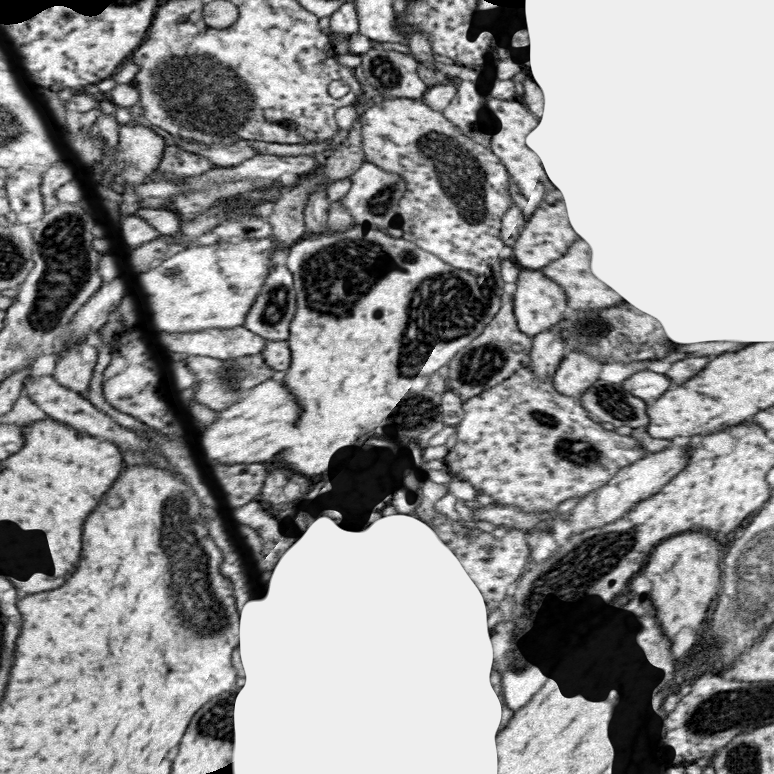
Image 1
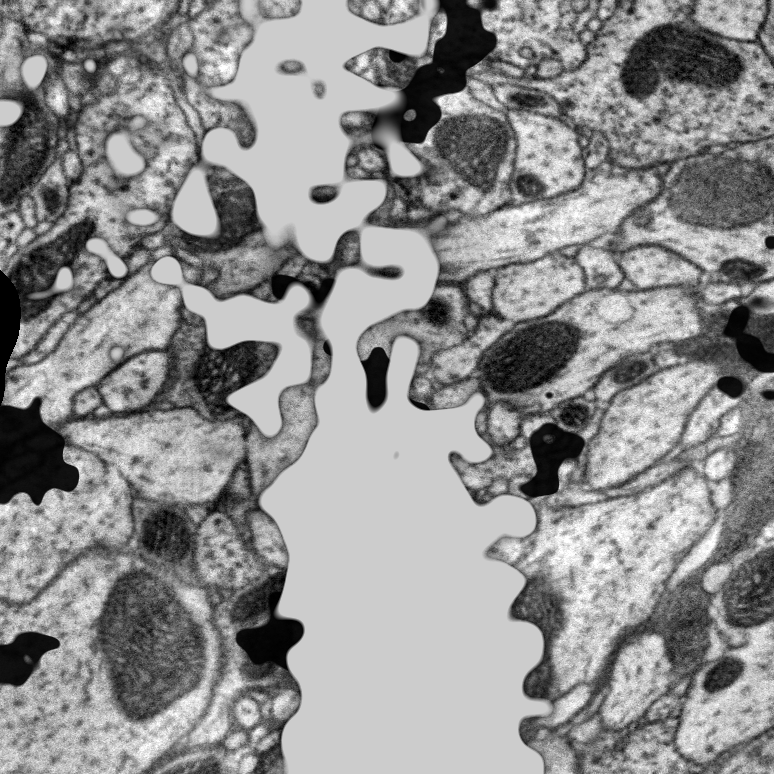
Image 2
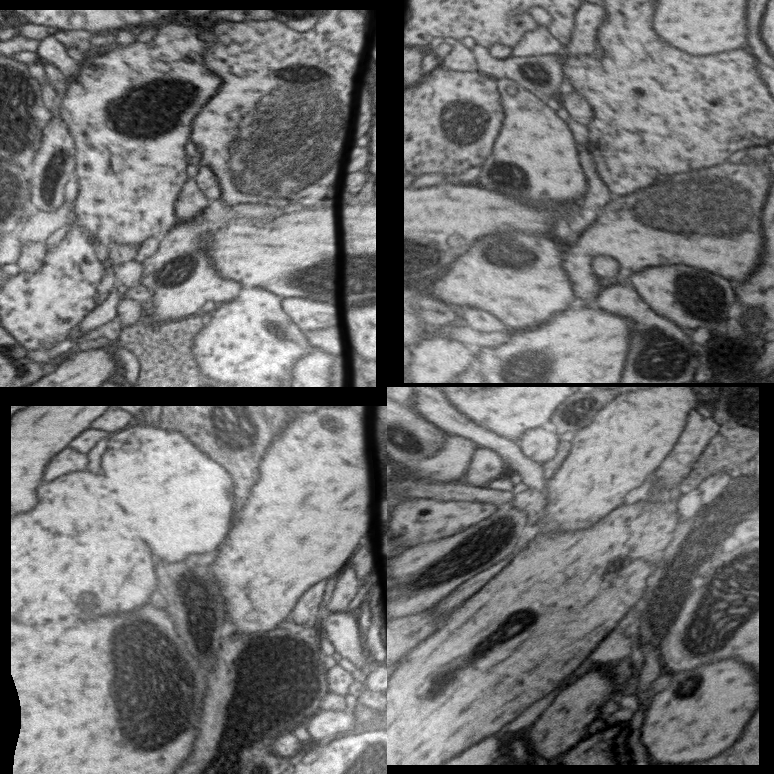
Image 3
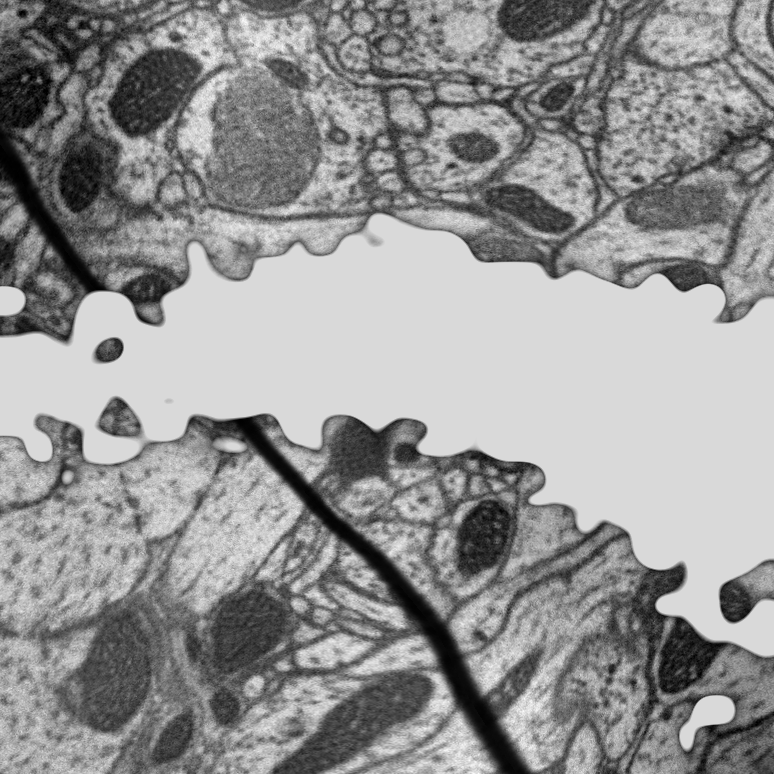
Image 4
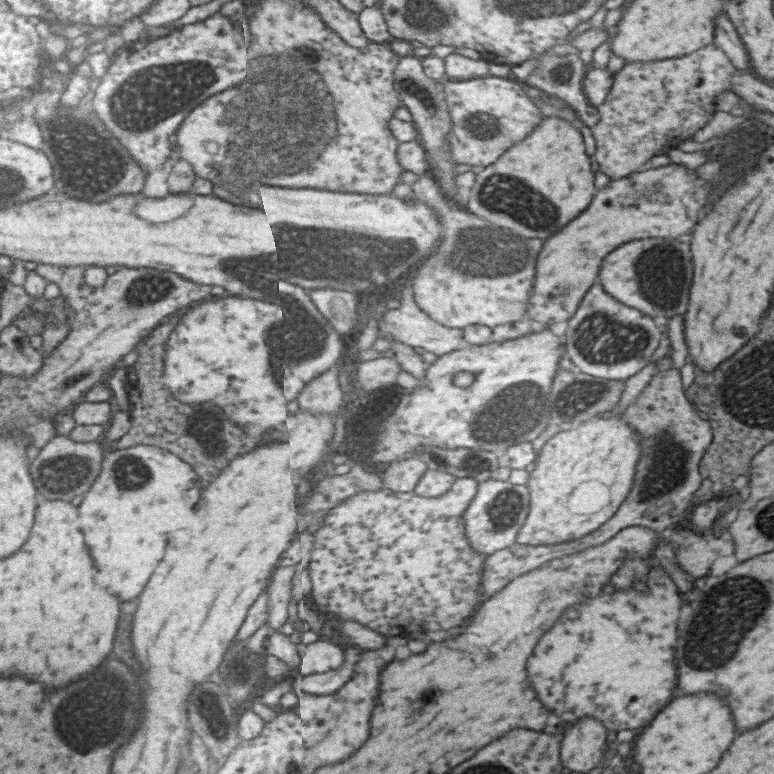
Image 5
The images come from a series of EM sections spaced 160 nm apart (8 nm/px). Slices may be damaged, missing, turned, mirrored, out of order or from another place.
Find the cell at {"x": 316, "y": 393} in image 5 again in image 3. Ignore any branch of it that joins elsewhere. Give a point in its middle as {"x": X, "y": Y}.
{"x": 309, "y": 375}

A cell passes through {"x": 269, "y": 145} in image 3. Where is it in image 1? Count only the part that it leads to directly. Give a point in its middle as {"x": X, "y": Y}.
{"x": 220, "y": 87}

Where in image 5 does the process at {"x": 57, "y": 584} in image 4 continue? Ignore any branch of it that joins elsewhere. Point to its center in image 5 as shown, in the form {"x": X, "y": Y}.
{"x": 4, "y": 614}

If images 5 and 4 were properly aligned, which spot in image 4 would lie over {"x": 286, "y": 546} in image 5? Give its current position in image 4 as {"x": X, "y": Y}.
{"x": 295, "y": 510}

